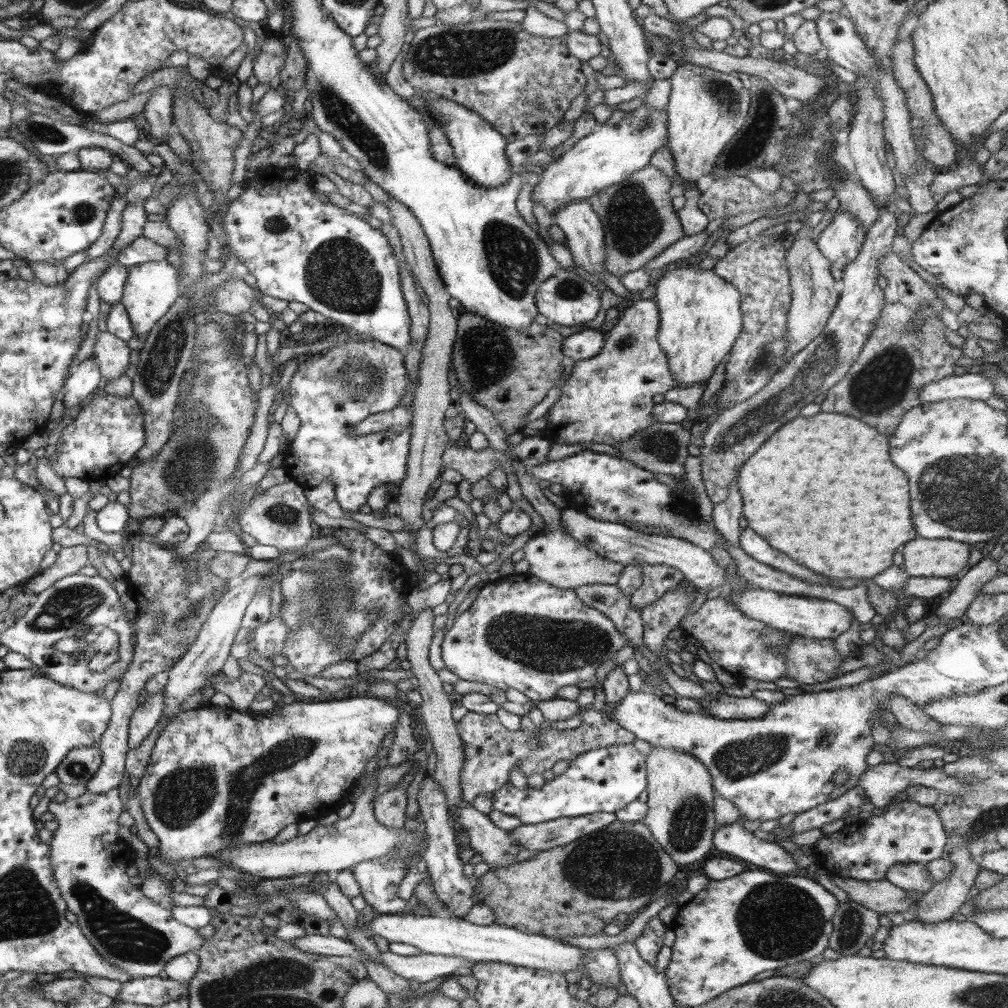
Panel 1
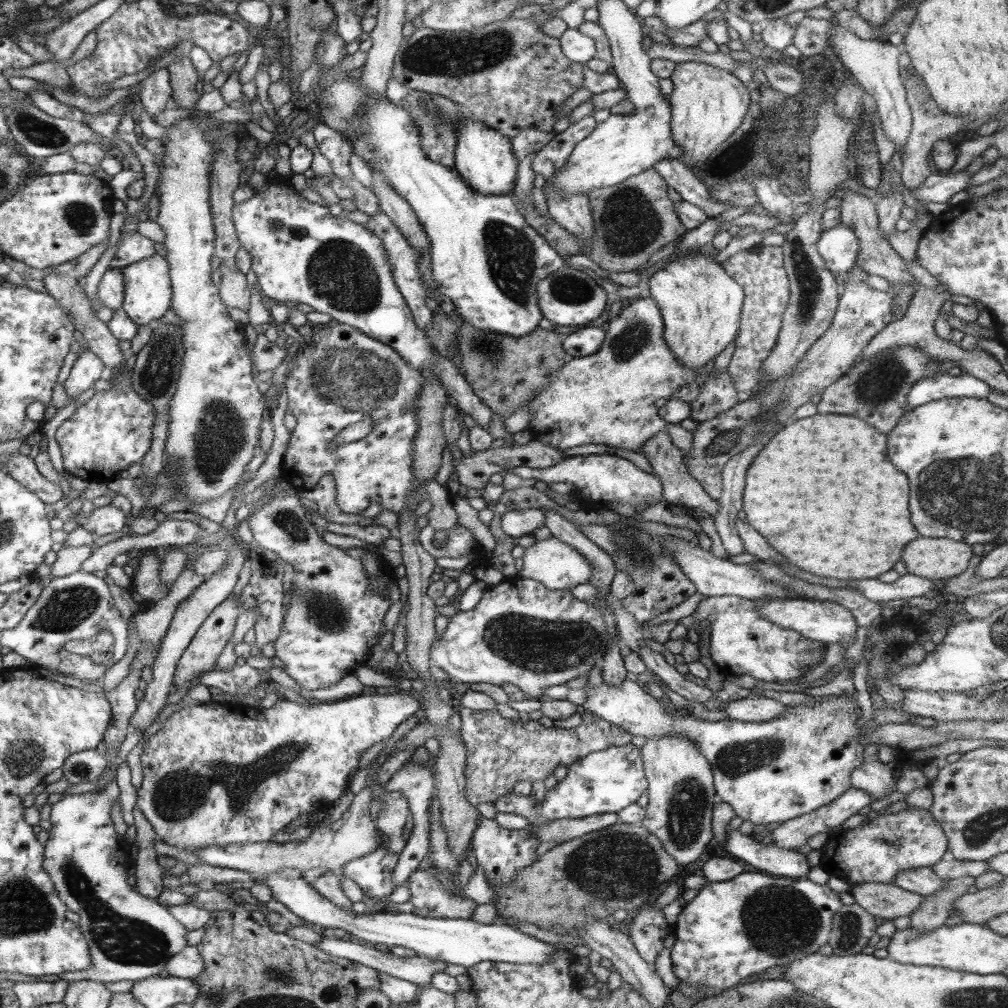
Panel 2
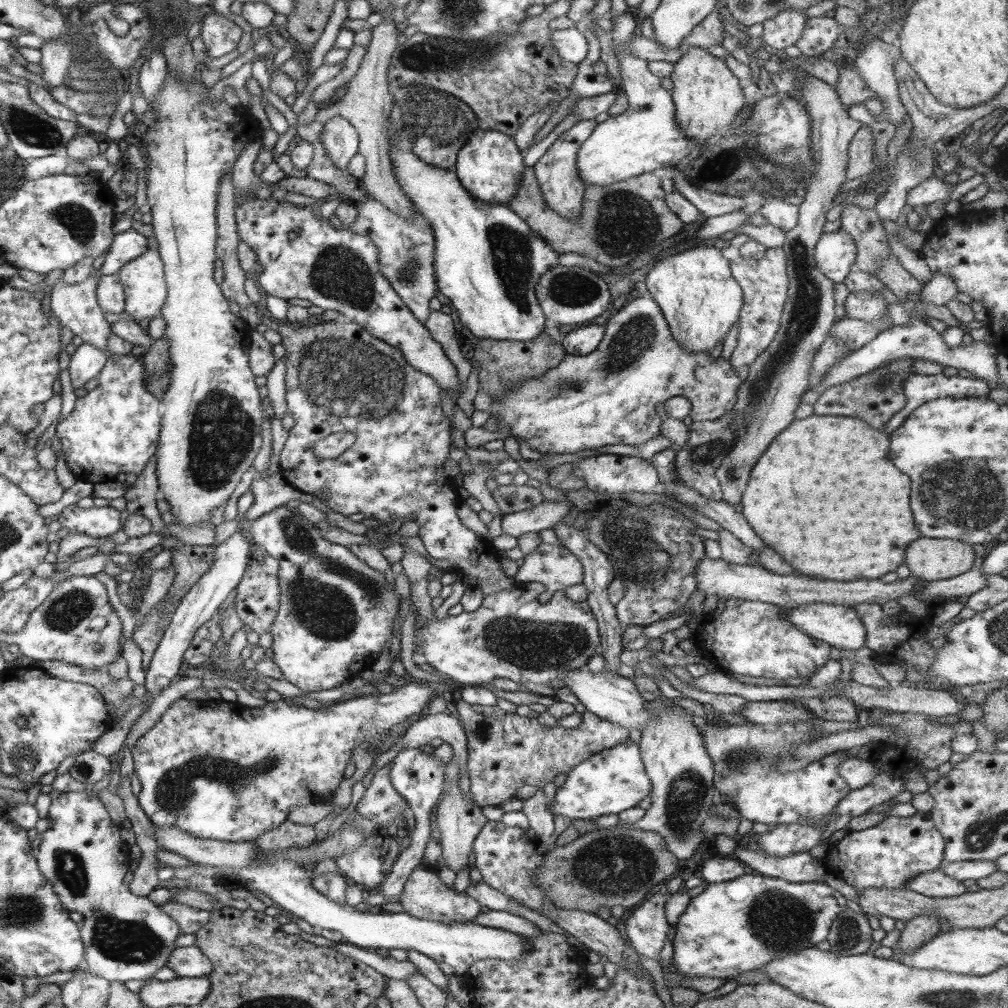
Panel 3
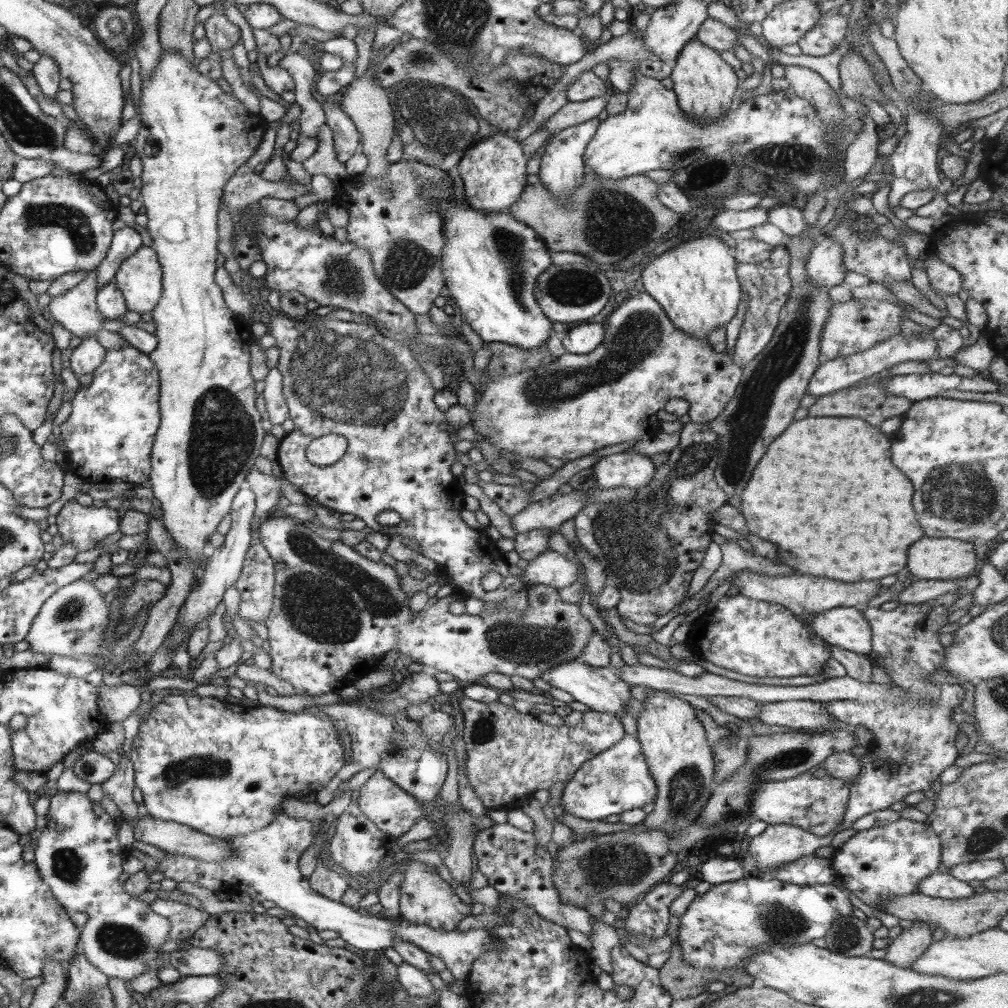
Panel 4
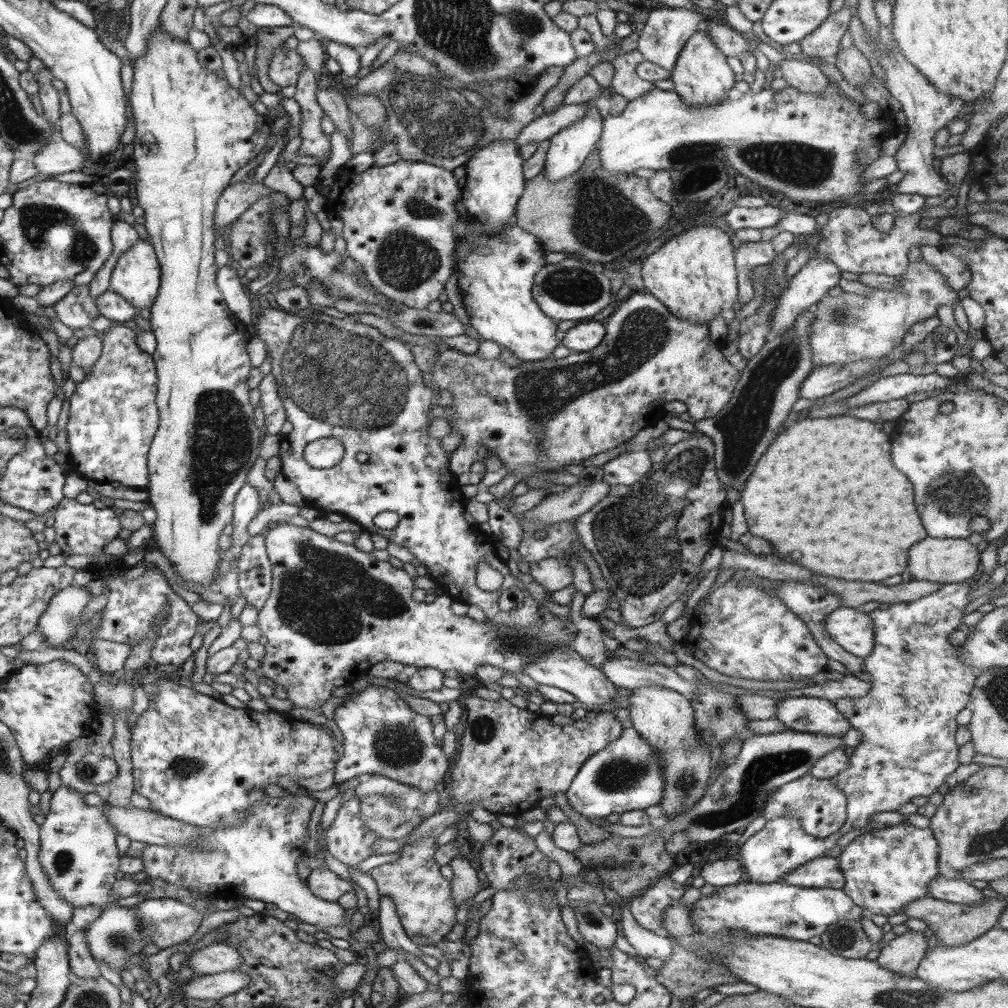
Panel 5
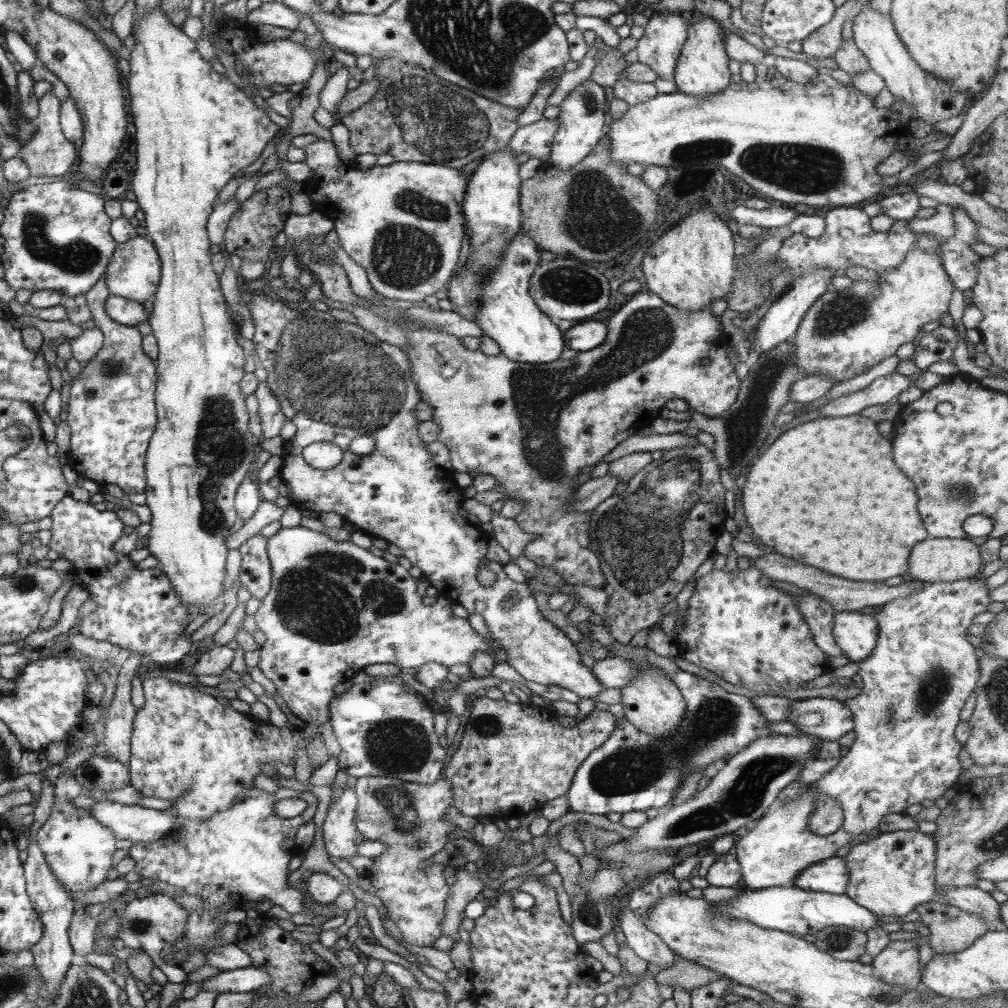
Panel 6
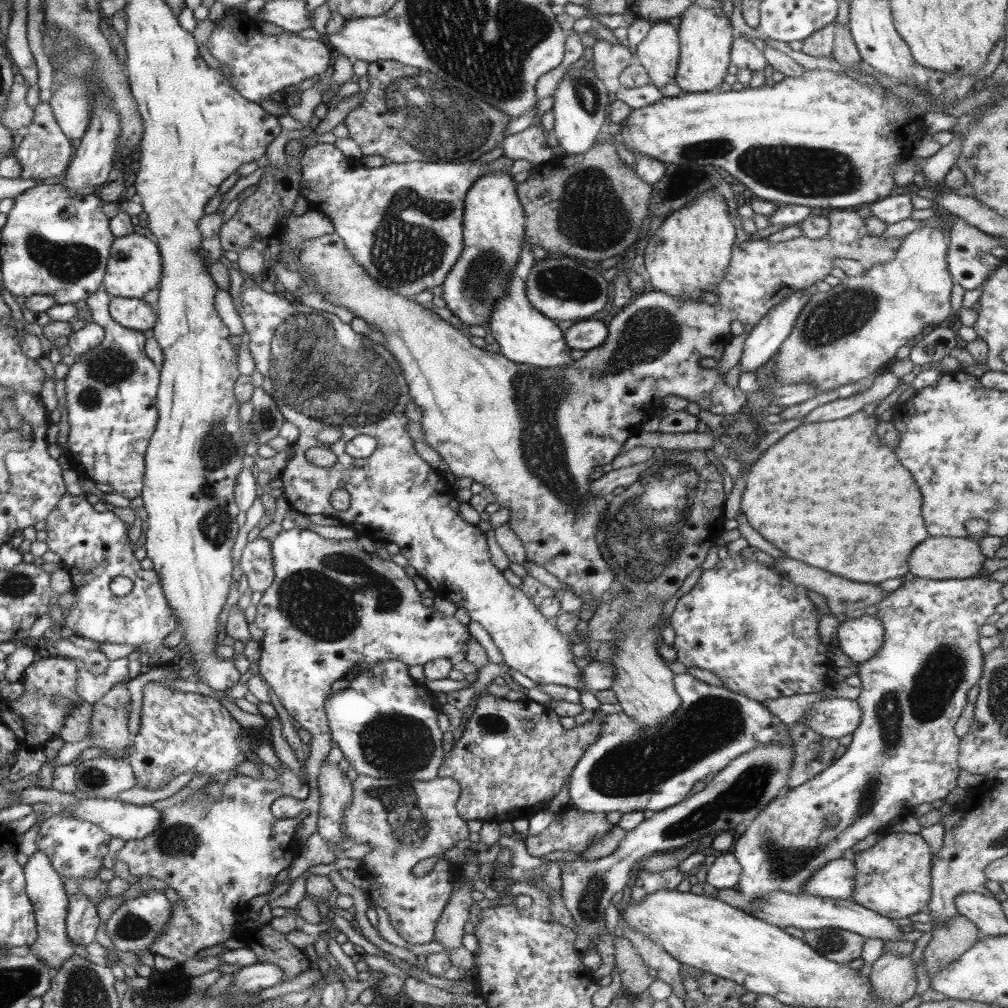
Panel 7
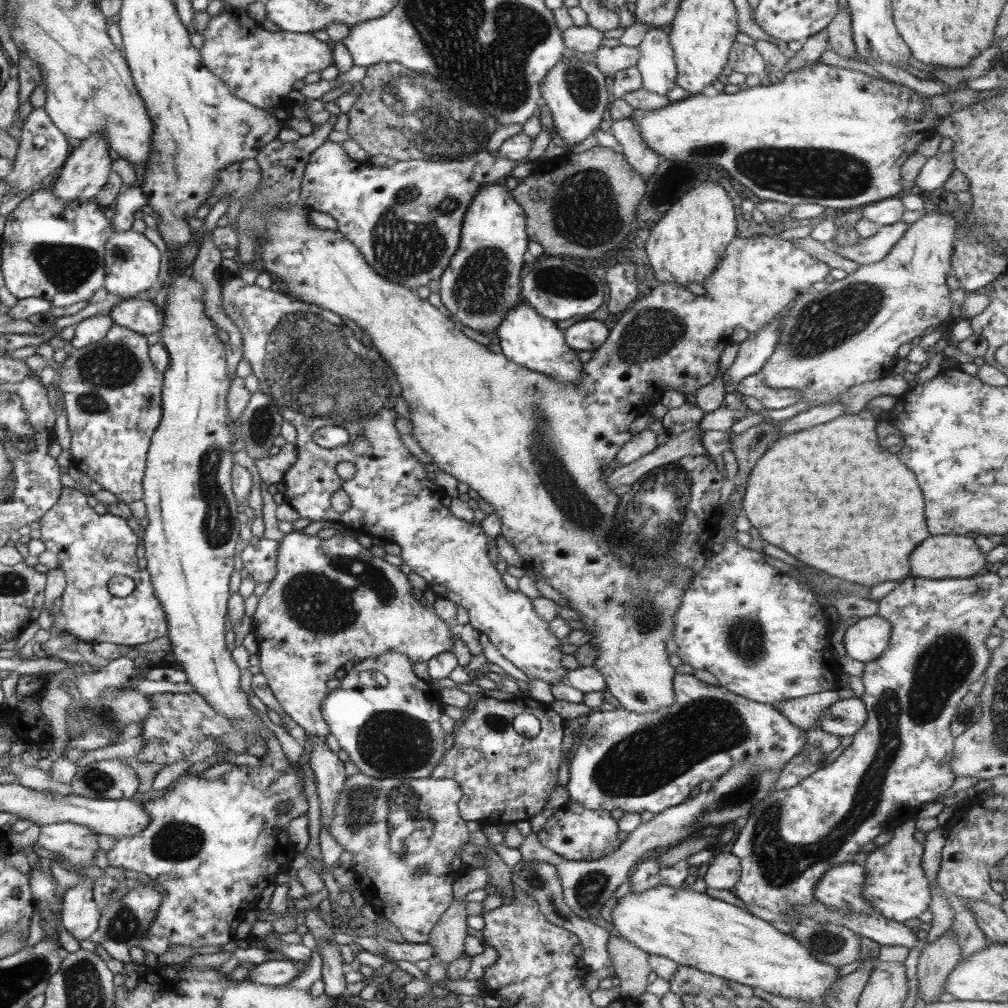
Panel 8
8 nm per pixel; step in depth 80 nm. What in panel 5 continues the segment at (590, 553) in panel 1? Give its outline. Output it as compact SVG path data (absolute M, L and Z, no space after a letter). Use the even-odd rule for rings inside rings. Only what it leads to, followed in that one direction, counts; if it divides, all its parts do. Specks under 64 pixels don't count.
M546 558L532 563L528 570L532 578L544 589L557 591L573 584L573 570L556 558Z

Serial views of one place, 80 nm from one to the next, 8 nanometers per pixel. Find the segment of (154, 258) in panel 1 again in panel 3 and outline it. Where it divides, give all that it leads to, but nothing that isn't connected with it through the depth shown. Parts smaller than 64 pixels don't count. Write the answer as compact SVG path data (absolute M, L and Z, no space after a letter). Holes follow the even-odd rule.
M130 229L116 234L115 241L112 242L110 251L101 266L100 274L116 274L128 262L143 256L148 251L148 240L136 230Z

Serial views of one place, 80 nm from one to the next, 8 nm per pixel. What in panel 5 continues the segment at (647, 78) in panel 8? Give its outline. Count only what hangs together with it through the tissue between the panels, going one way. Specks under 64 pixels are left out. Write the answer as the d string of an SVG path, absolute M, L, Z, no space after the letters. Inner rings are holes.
M660 6L657 10L648 10L650 16L646 20L644 30L639 34L638 45L635 48L642 54L647 61L655 62L671 70L677 61L680 51L686 44L686 41L692 35L698 33L700 28L704 28L706 17L696 10L687 10L686 8L671 8Z

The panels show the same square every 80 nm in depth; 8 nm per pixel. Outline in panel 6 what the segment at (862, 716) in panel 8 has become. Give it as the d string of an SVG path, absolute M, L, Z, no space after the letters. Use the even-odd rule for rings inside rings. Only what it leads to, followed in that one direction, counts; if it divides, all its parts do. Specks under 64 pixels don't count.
M829 698L796 700L787 721L804 734L838 741L854 728L854 719L844 702Z

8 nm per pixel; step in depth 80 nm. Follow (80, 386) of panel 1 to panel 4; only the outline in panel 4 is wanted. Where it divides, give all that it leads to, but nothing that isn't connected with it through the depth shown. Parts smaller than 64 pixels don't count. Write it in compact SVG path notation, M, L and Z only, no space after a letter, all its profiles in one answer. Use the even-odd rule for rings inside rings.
M96 338L83 339L71 354L70 370L77 379L82 374L92 374L104 362L106 351Z

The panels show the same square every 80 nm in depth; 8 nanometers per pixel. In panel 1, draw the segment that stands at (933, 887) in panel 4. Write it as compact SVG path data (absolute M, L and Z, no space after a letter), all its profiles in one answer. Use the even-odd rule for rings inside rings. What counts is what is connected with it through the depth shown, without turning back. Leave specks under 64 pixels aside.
M896 863L886 871L885 879L905 891L928 892L934 882L924 863Z

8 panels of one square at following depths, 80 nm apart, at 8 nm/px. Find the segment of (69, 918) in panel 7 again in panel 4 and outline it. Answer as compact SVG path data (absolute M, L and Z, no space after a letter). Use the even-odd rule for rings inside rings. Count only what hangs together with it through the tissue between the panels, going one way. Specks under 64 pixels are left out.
M78 951L74 961L70 963L67 968L68 988L63 996L68 1004L73 1004L108 985L109 977L88 963L82 951Z

